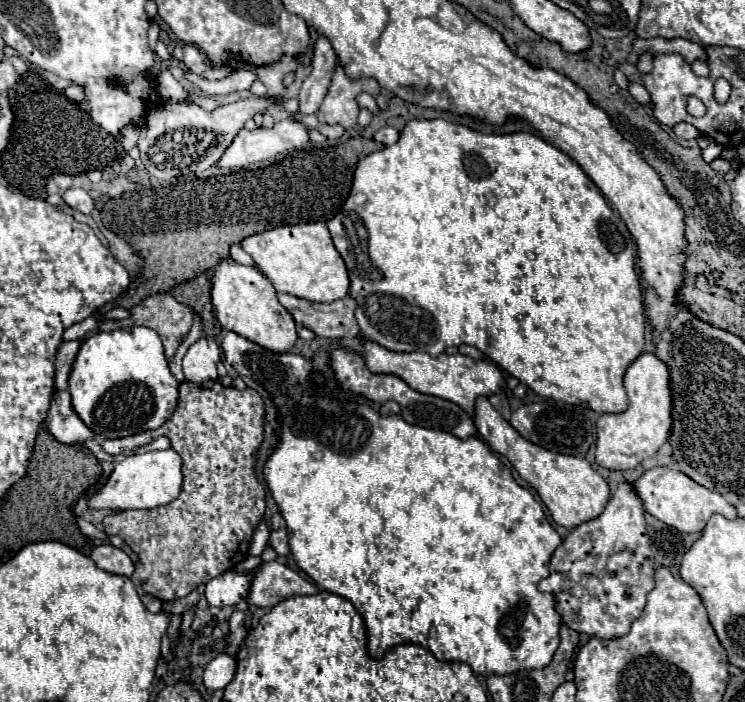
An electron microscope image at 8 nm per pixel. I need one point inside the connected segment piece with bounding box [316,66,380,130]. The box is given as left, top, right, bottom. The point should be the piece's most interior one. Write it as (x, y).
(339, 107)

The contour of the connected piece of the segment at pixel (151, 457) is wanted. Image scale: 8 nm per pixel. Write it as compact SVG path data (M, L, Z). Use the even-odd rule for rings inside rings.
M154 450L144 454L126 456L116 464L108 482L98 494L90 498L90 506L96 510L130 510L130 508L156 508L172 502L182 490L182 456L176 450Z

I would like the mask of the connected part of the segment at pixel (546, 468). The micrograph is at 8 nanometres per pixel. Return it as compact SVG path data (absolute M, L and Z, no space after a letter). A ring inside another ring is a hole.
M478 398L476 402L476 428L482 434L484 442L498 454L504 454L510 464L516 468L516 472L526 480L540 496L540 500L546 504L546 508L554 514L554 522L564 528L580 526L596 516L602 514L606 500L610 498L608 482L588 464L586 458L578 456L566 456L548 452L546 448L540 448L528 440L524 440L488 402L488 398Z

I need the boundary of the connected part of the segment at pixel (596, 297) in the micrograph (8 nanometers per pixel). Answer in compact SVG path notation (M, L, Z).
M442 118L410 120L394 146L386 146L384 150L378 150L358 162L352 192L344 208L328 222L328 230L336 250L350 270L350 296L358 304L356 320L362 338L394 352L426 352L430 356L442 354L448 346L470 344L542 398L562 400L568 404L586 402L594 412L624 412L628 408L622 378L628 366L644 350L646 328L640 282L634 270L634 240L620 216L612 212L602 192L594 182L590 182L584 170L568 154L546 140L530 132L490 136Z

